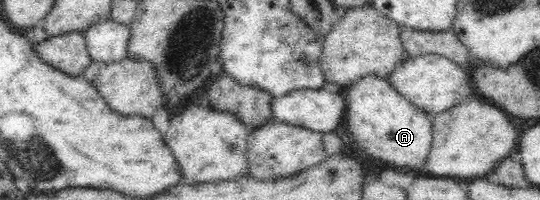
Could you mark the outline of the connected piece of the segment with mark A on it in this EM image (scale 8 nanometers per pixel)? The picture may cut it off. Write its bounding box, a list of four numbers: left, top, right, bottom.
[340,75,433,174]

